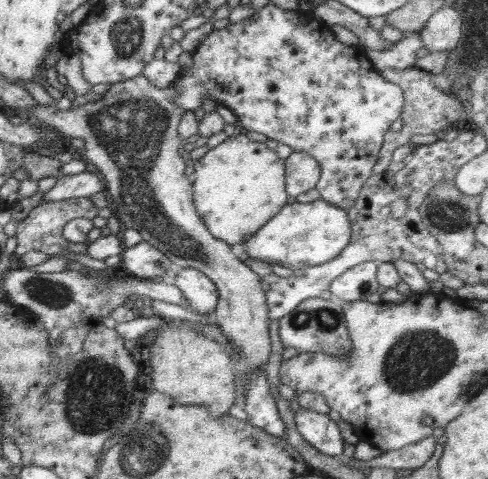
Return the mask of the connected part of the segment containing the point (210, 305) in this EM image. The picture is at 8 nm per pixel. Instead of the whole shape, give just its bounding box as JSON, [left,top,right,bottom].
[173,268,219,316]

